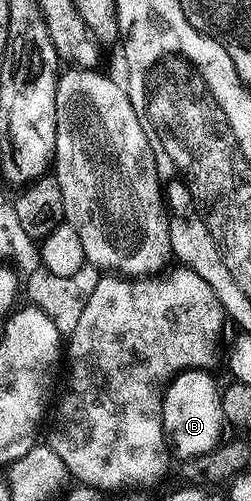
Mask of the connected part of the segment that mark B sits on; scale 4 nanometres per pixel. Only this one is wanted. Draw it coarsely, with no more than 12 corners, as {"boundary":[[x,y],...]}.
{"boundary":[[208,369],[165,387],[163,428],[178,459],[222,441],[221,390]]}

